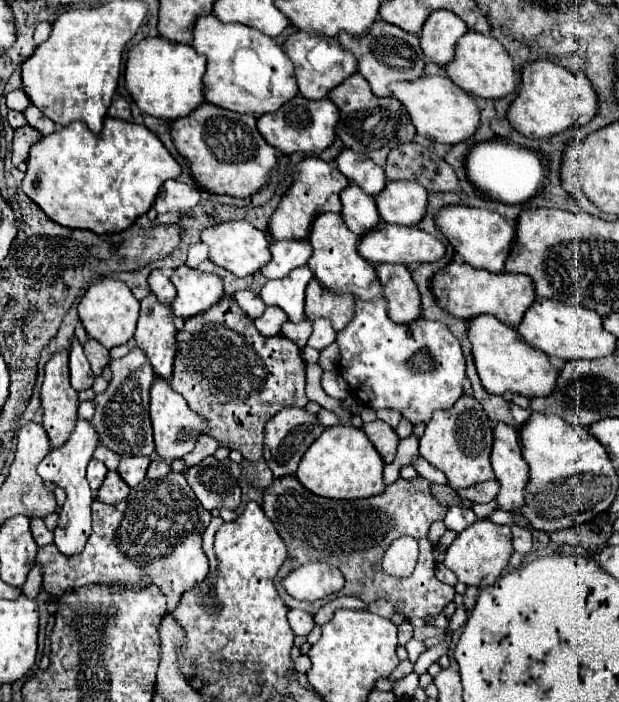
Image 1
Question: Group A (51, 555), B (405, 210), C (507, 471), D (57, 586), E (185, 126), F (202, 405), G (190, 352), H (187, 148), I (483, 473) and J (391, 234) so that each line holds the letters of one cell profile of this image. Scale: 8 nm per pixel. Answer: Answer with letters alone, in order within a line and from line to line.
A D
B
C
E H
F G
I
J

